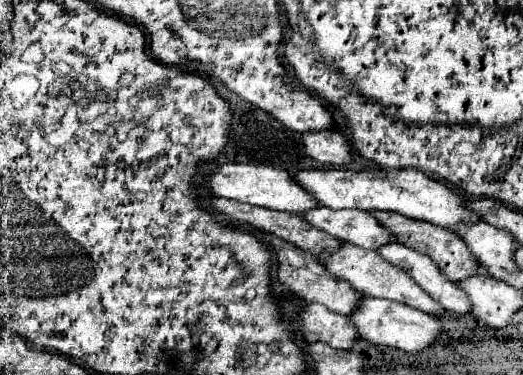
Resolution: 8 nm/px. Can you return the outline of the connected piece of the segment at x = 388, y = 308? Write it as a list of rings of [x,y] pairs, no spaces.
[[[361,297],[357,303],[357,309],[347,315],[349,321],[355,325],[355,331],[361,339],[377,345],[389,345],[397,347],[409,353],[417,353],[423,347],[431,345],[439,333],[441,333],[441,323],[433,319],[427,313],[421,313],[419,309],[413,309],[405,303],[395,303],[387,299],[375,299],[375,297]]]

